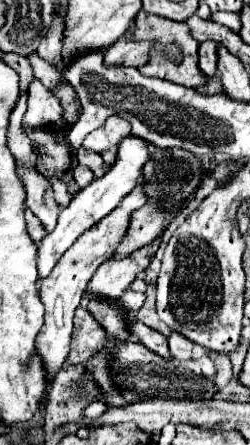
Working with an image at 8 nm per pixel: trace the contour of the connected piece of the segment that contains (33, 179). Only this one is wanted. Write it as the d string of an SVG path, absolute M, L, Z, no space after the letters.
M16 162L16 170L18 170L18 176L20 176L24 190L26 190L24 204L34 212L34 216L38 216L38 220L42 222L46 232L52 232L56 228L60 208L54 200L50 180L46 176L42 176L32 164L18 164Z

